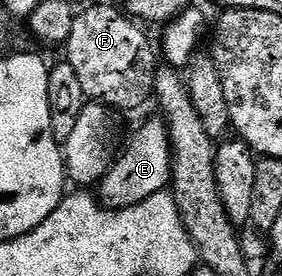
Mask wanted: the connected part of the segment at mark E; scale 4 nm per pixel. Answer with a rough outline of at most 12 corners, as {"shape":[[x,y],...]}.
{"shape":[[166,120],[147,121],[97,186],[109,209],[171,185]]}

